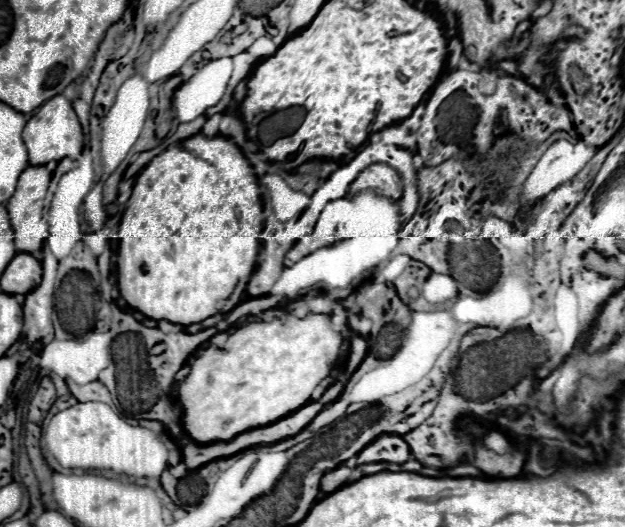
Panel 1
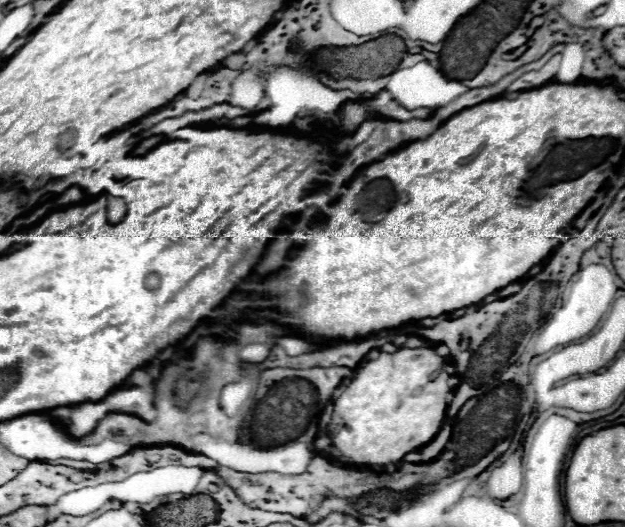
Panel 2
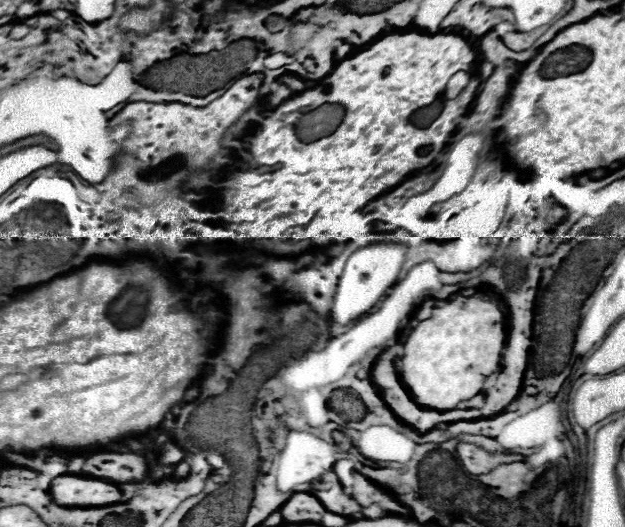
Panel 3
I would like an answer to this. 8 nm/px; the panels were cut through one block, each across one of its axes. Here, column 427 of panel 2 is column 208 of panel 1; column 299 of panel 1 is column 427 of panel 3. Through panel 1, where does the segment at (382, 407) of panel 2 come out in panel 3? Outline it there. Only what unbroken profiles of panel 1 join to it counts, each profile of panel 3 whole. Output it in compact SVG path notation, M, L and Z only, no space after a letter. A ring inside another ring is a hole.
M474 294L468 298L460 296L458 300L446 302L442 308L434 308L430 318L407 331L404 352L395 360L395 370L420 406L430 410L454 410L458 402L470 400L482 390L486 376L498 372L506 336L506 314L500 310L496 300L490 300L484 294Z

